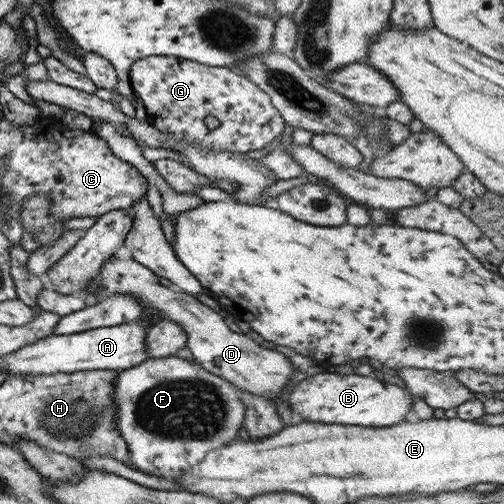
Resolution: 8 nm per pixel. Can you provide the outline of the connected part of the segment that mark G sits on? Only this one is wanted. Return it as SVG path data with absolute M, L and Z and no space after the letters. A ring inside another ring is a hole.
M151 55L137 59L131 64L128 84L137 98L141 100L145 108L145 119L153 128L157 128L159 132L165 132L173 140L191 142L199 148L245 153L248 150L263 148L267 142L277 138L283 130L284 120L271 104L269 95L235 69L205 66L205 64L175 56ZM205 116L216 118L220 128L207 129L203 123Z

